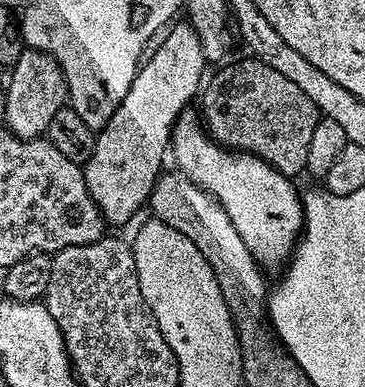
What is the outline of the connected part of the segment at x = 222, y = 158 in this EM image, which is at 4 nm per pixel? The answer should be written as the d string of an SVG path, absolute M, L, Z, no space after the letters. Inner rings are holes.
M190 107L183 109L182 114L174 123L173 131L170 132L172 161L174 157L175 163L178 164L175 165L177 172L192 179L192 183L196 183L201 189L211 193L222 204L224 211L228 213L228 219L232 219L232 227L236 227L240 239L244 239L244 247L248 247L255 261L263 266L276 265L280 261L281 263L289 262L296 242L302 235L302 223L306 219L302 210L302 197L294 190L295 182L285 177L280 171L276 171L268 163L264 163L264 159L219 145L206 132L201 116L195 110L193 113L192 110L193 108Z

